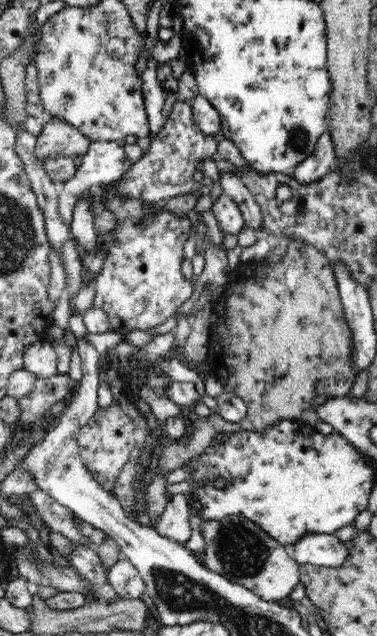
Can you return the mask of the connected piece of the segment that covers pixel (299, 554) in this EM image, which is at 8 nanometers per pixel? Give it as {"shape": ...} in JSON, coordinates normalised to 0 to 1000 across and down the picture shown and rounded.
{"shape":[[[812,840],[780,858],[780,879],[790,888],[822,887],[894,893],[915,884],[926,863],[889,841]]]}

